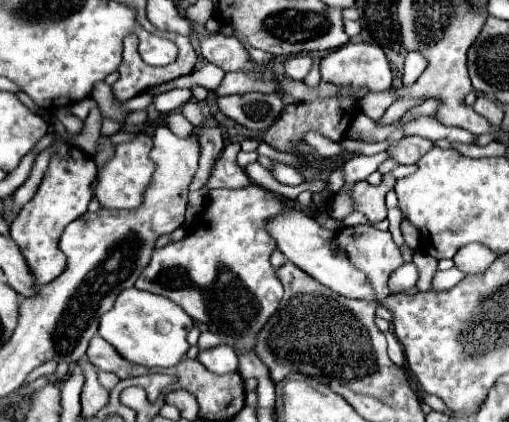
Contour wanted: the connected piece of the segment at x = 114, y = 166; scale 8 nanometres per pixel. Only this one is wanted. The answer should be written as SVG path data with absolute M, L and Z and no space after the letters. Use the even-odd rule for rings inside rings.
M146 132L136 134L130 142L118 144L114 150L114 156L100 168L96 176L96 198L102 204L102 208L134 208L140 206L142 190L146 188L146 182L150 182L150 176L156 168L156 164L150 158L152 150L152 136Z

